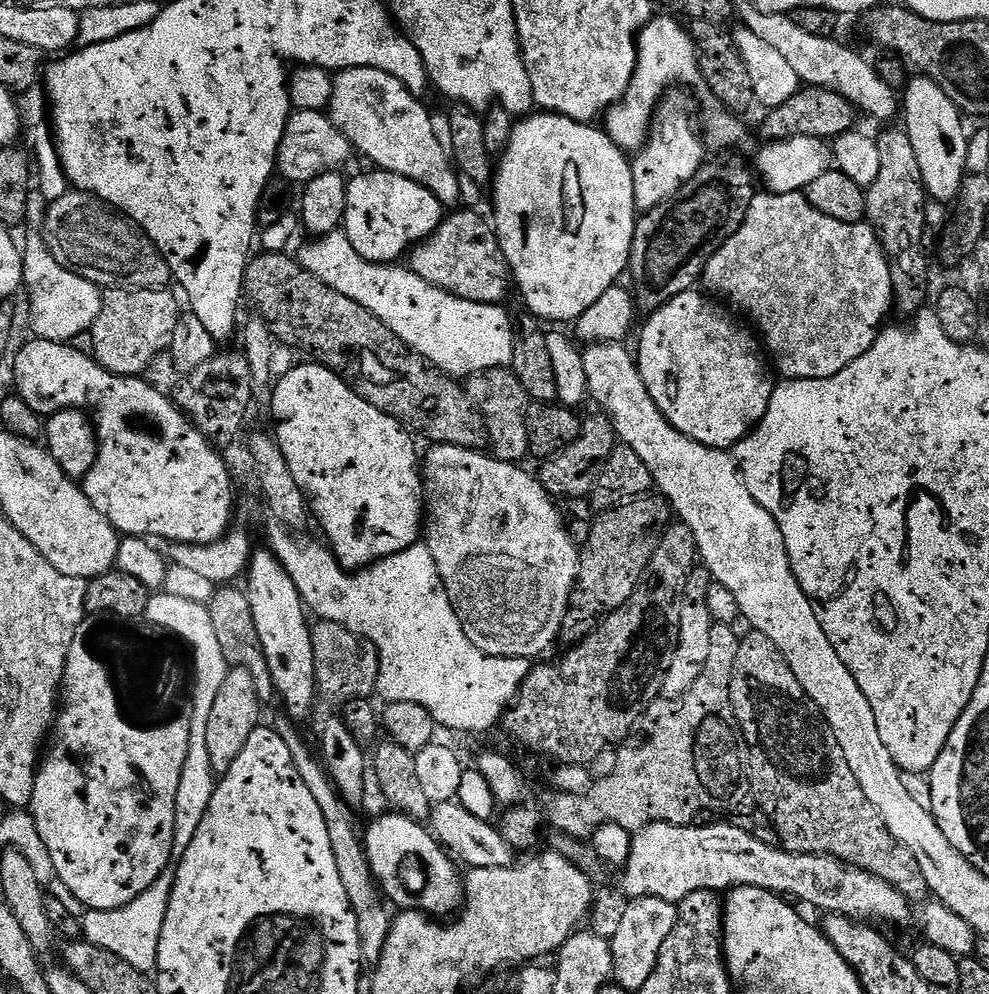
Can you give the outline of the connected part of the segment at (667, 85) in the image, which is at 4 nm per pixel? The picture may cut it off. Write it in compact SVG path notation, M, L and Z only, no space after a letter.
M668 14L660 15L653 17L637 36L634 78L624 97L602 117L603 131L607 132L611 140L628 154L643 148L644 141L648 139L650 121L662 97L676 86L674 84L701 83L697 52L691 33L685 27L683 29L675 17Z

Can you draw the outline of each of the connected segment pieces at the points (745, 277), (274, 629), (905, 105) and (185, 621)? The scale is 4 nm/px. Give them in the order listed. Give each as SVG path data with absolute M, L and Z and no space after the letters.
M764 190L761 193L761 196L760 193L753 195L750 202L750 210L746 214L742 226L738 226L738 230L734 235L712 255L710 262L704 267L703 287L713 297L727 302L733 309L741 308L756 323L757 329L755 328L755 331L762 337L763 347L766 349L767 355L768 352L772 355L772 360L776 363L777 370L782 374L781 377L789 380L830 378L834 374L846 370L846 366L850 366L850 362L862 358L862 354L866 354L866 350L870 350L870 346L874 346L877 336L882 331L882 325L885 323L883 320L887 318L888 311L890 313L893 311L894 301L892 298L892 279L890 278L888 256L884 252L884 247L880 245L880 240L876 237L876 232L872 225L867 222L858 224L838 222L838 218L830 218L826 214L814 210L814 206L810 206L810 202L805 198L803 192L778 194L777 192Z
M271 550L263 551L253 551L246 569L250 614L254 616L254 630L258 630L258 642L262 646L264 661L270 670L278 700L284 703L290 719L304 720L318 701L310 616L290 574L286 574Z
M916 74L909 79L902 92L902 127L914 145L918 170L922 170L925 193L936 200L955 201L968 172L969 133L964 133L965 121L959 108L946 98L946 90L930 77Z
M160 590L148 597L146 620L149 624L169 628L175 636L179 636L188 645L194 661L190 750L186 754L186 766L182 766L182 778L178 782L178 802L174 814L176 840L172 844L172 851L179 854L186 850L186 846L190 846L194 838L194 830L202 826L202 818L206 818L210 798L214 798L218 777L210 766L210 754L206 751L206 718L210 718L214 698L218 698L218 690L222 687L222 682L226 682L226 674L230 671L230 666L222 654L222 645L218 643L218 637L214 634L214 626L210 626L210 614L205 605L186 602L186 598L174 598L174 594Z

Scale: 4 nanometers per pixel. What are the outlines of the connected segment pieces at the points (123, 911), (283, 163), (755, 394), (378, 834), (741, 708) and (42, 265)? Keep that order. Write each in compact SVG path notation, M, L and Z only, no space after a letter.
M175 871L163 872L134 902L114 910L101 912L85 911L82 917L82 936L94 946L102 946L102 950L110 950L110 954L118 954L123 961L134 966L135 970L147 974L155 973L158 962L158 942L162 938L162 922L166 918L166 906L170 902L170 894L174 886Z
M293 111L288 118L286 134L282 134L282 142L276 155L276 166L283 179L293 185L303 186L322 174L343 169L343 164L351 156L354 156L352 143L324 112Z
M703 291L683 292L670 302L666 302L666 306L662 306L645 319L648 321L645 322L644 329L640 332L640 349L635 349L634 352L636 365L640 367L640 373L642 374L642 382L646 382L646 390L650 392L650 398L654 398L658 410L670 422L670 426L674 426L679 432L686 434L686 438L690 438L694 442L704 444L708 448L722 448L725 450L739 444L759 424L770 406L770 398L774 387L774 380L771 380L764 373L764 364L760 361L760 352L762 356L761 341L751 331L748 333L731 314L733 315L723 303L717 302L711 295L705 294Z
M403 814L388 815L392 816L378 817L362 836L364 854L380 891L393 905L397 904L397 909L422 912L433 918L451 917L462 904L462 872L459 872L457 861L440 847L439 840L423 823Z
M749 633L741 639L738 658L734 658L730 702L740 723L754 804L778 830L787 852L833 856L886 881L913 902L923 901L929 891L918 858L892 837L862 794L824 715L798 686L798 678L786 666L778 646L766 634Z
M36 234L29 238L25 244L22 244L22 255L24 257L24 282L23 291L28 291L28 316L32 319L33 337L42 340L59 340L61 342L75 341L75 336L80 336L89 331L93 322L98 318L98 310L102 310L102 292L96 285L58 266L54 258L49 254L48 249L44 247L43 235Z

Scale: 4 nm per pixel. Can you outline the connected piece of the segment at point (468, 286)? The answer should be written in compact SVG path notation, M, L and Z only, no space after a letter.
M476 212L445 215L444 221L407 253L406 267L422 282L470 302L503 305L508 288L510 292L508 263L496 241L495 227Z

